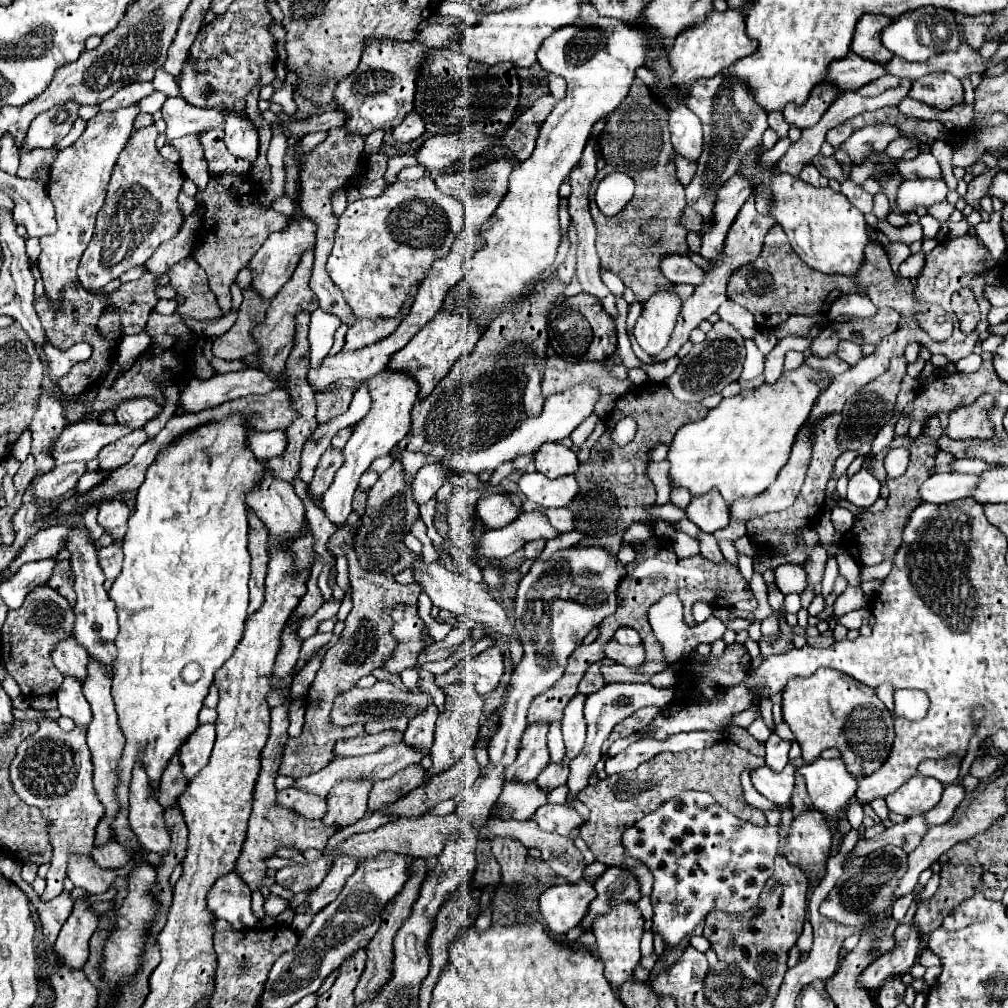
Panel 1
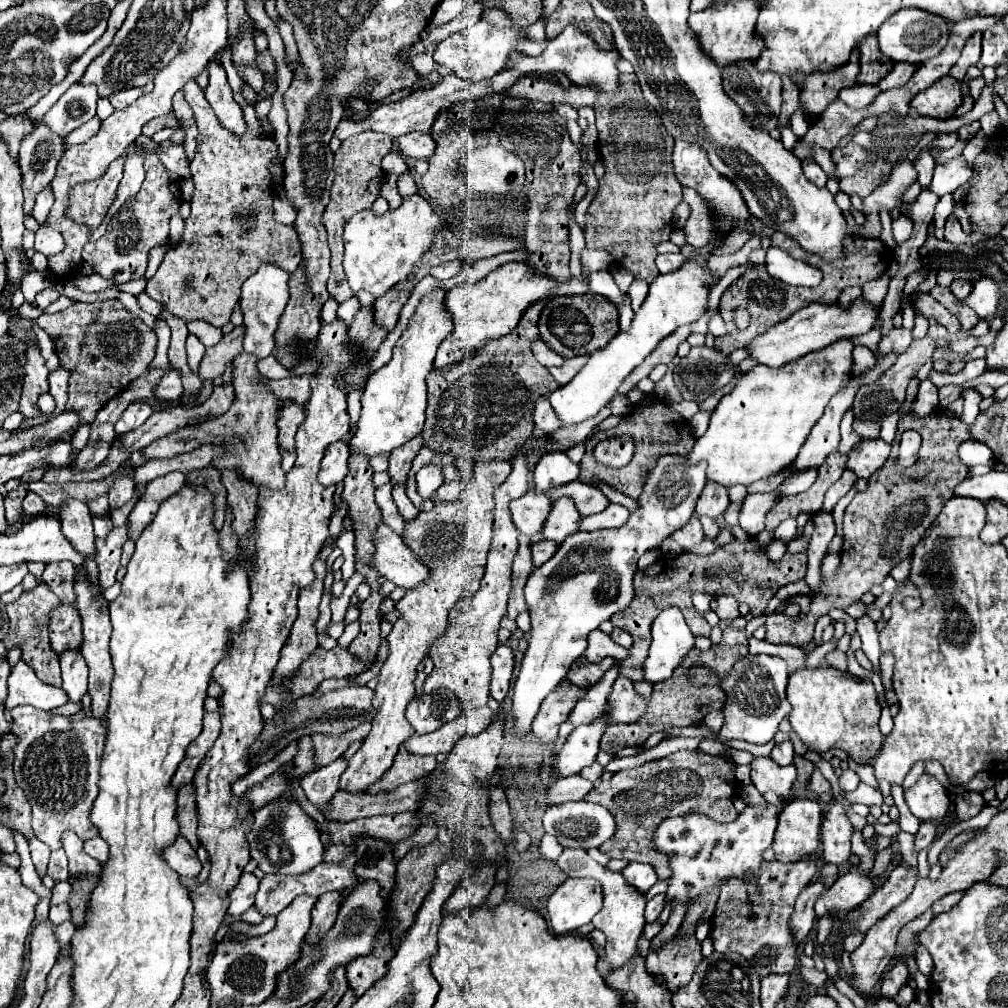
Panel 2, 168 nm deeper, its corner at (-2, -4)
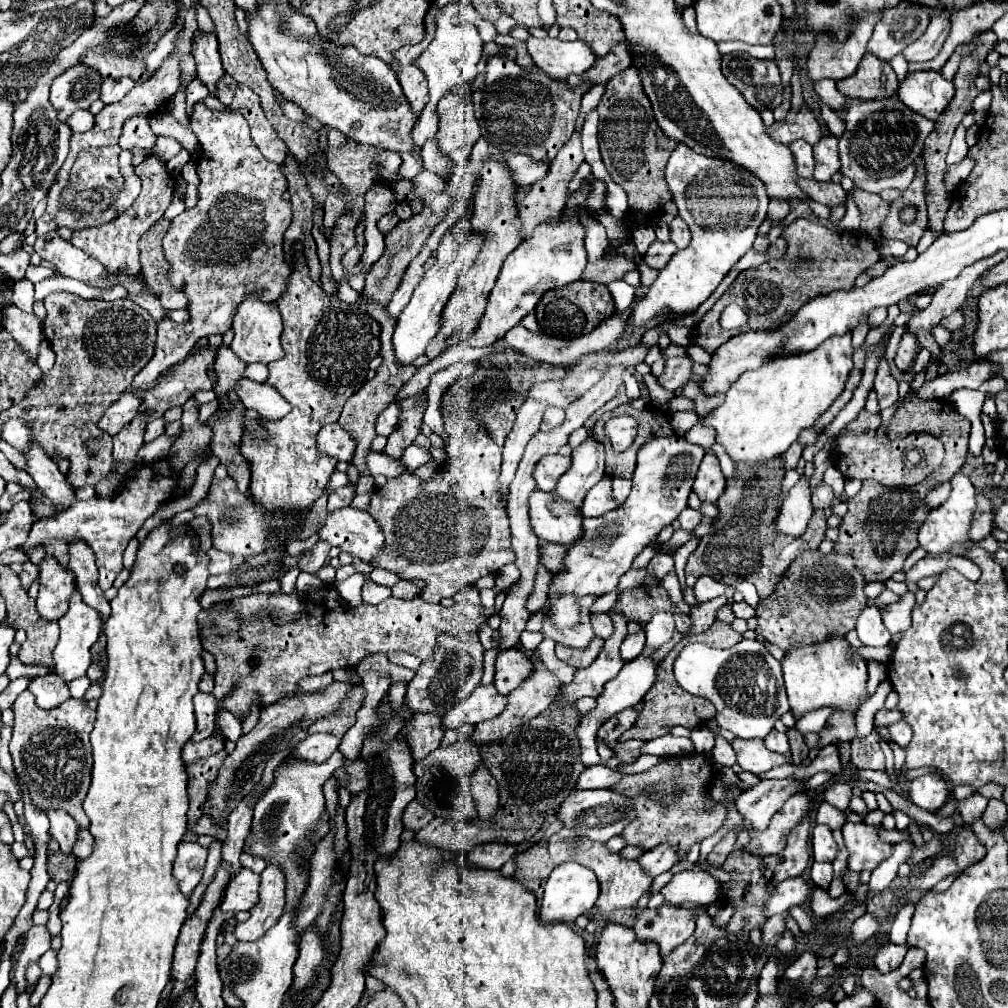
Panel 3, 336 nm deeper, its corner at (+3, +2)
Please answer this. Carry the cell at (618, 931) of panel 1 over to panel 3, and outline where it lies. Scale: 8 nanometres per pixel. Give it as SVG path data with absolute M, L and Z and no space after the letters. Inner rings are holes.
M563 828L549 838L549 856L555 864L561 862L577 862L581 866L591 868L597 874L601 884L601 894L597 898L599 910L619 910L619 908L635 908L637 900L649 890L653 878L647 874L637 860L627 860L621 854L613 854L605 848L603 842L593 842L587 836L577 836L573 830Z

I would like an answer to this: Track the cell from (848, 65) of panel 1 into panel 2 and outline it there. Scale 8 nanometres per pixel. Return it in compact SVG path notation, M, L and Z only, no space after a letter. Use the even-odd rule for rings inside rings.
M898 62L880 82L878 82L878 86L880 86L880 90L890 90L890 88L898 88L898 86L904 86L908 80L910 80L910 76L914 74L914 70L916 70L916 66L914 64L906 64L906 62Z

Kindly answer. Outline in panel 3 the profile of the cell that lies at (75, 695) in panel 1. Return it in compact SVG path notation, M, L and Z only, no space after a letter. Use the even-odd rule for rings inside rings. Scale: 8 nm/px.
M73 592L71 600L69 600L69 610L65 616L61 616L59 620L61 626L61 638L53 650L53 660L55 660L55 674L59 674L65 682L71 682L75 678L85 676L89 664L91 664L91 646L99 640L101 628L103 628L103 620L101 614L95 608L89 608L83 600L79 592Z

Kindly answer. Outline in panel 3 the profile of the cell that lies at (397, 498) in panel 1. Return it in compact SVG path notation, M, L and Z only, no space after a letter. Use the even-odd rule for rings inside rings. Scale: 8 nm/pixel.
M413 406L413 408L401 410L397 428L395 428L395 432L387 438L387 446L385 446L385 454L387 454L387 456L399 458L399 456L403 456L403 450L413 444L415 436L417 436L419 430L421 430L423 412L425 412L425 406Z

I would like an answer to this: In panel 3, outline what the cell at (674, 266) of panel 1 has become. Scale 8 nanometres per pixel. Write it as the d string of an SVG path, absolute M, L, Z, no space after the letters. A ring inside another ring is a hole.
M655 240L655 242L649 246L647 254L643 256L643 262L645 262L649 268L661 270L661 268L665 268L665 264L669 262L669 258L671 258L675 252L677 252L677 246L675 246L673 242L659 242L659 240Z

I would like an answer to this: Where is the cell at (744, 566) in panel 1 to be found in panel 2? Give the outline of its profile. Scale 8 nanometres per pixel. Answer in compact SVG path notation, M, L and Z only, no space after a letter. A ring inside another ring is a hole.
M706 516L700 518L700 522L702 524L706 537L711 540L715 540L718 536L718 533L720 533L720 528L716 524L716 522Z

